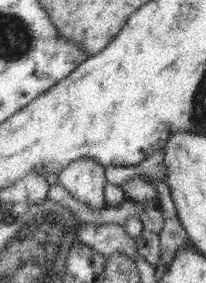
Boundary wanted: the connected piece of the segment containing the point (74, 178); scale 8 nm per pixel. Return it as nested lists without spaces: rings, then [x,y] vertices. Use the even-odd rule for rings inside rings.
[[[80,158],[58,172],[58,182],[80,202],[102,210],[107,205],[105,167],[90,158]]]

